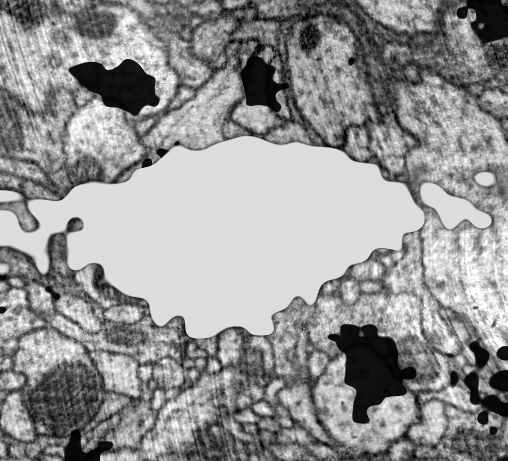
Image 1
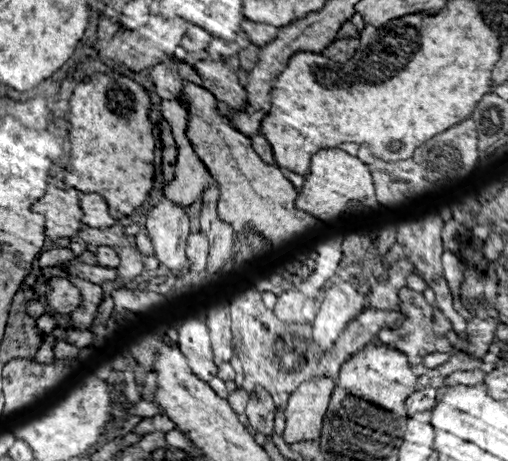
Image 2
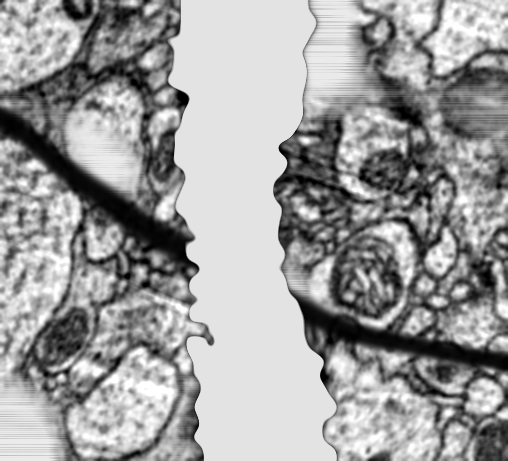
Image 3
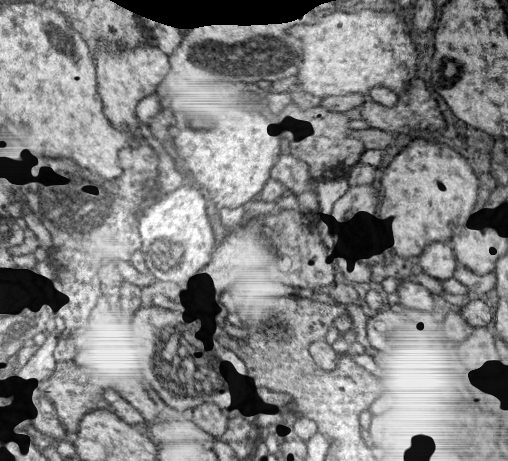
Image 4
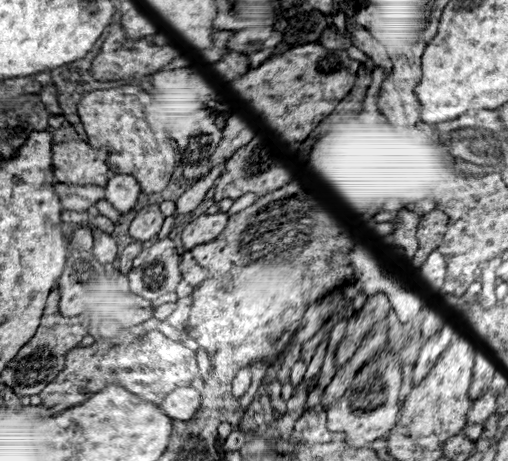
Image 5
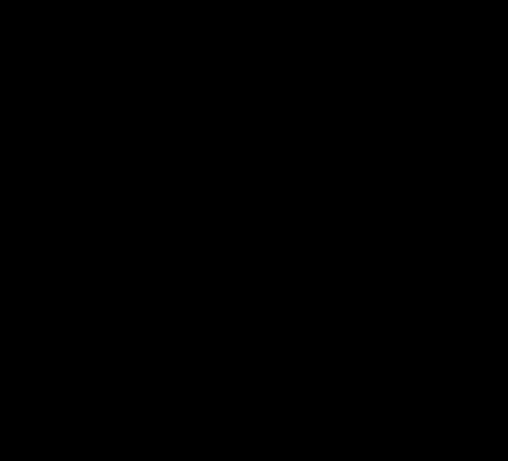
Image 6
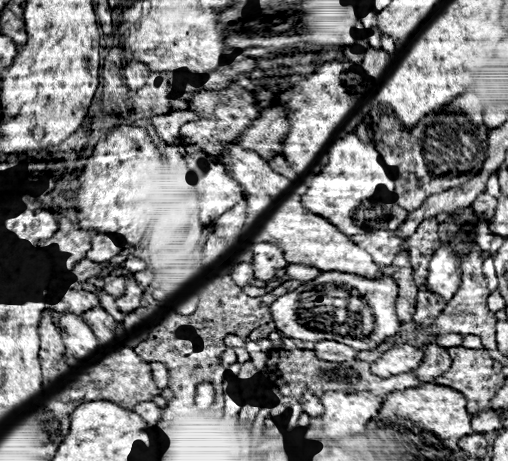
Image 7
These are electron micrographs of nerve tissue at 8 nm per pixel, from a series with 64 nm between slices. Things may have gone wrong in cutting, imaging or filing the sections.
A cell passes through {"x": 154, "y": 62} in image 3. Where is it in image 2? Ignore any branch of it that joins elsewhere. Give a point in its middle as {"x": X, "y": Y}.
{"x": 168, "y": 81}

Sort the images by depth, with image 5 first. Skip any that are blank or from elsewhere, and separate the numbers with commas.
5, 3, 4, 7, 1, 2

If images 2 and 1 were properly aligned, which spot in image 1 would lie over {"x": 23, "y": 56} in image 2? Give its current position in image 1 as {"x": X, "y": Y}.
{"x": 398, "y": 5}

